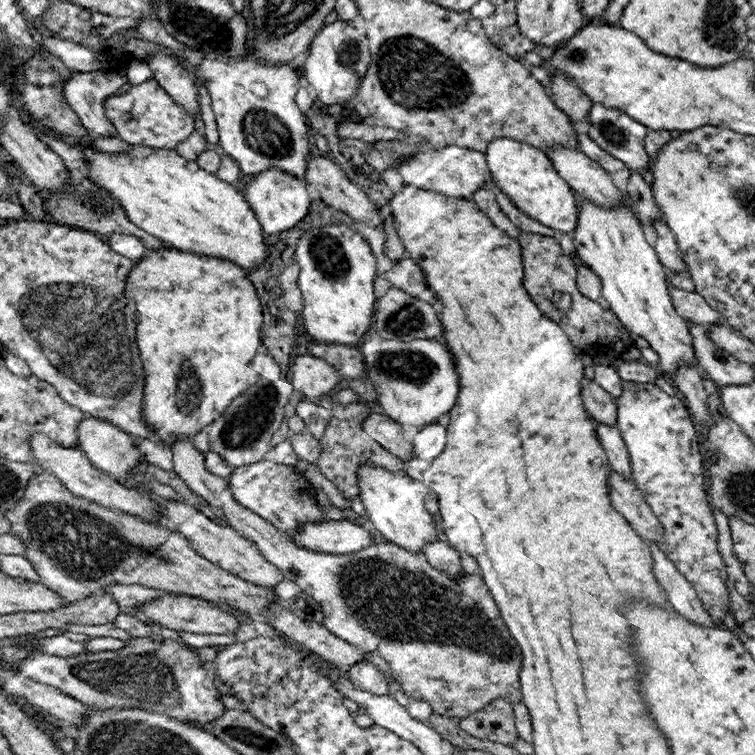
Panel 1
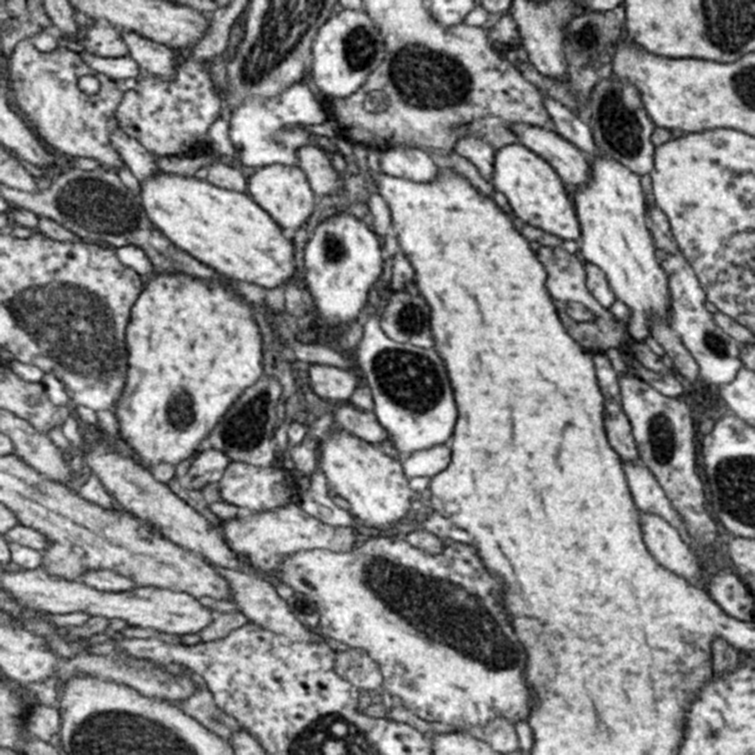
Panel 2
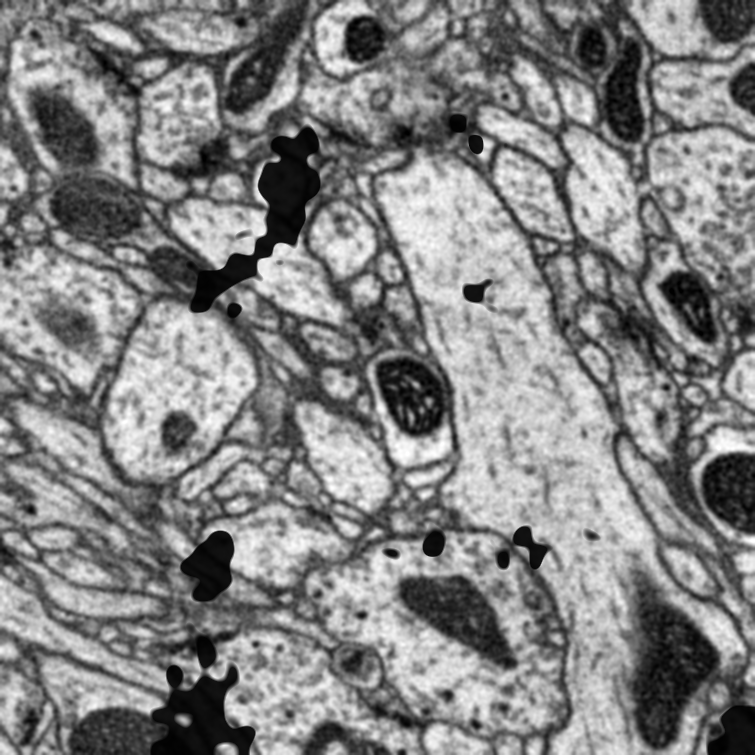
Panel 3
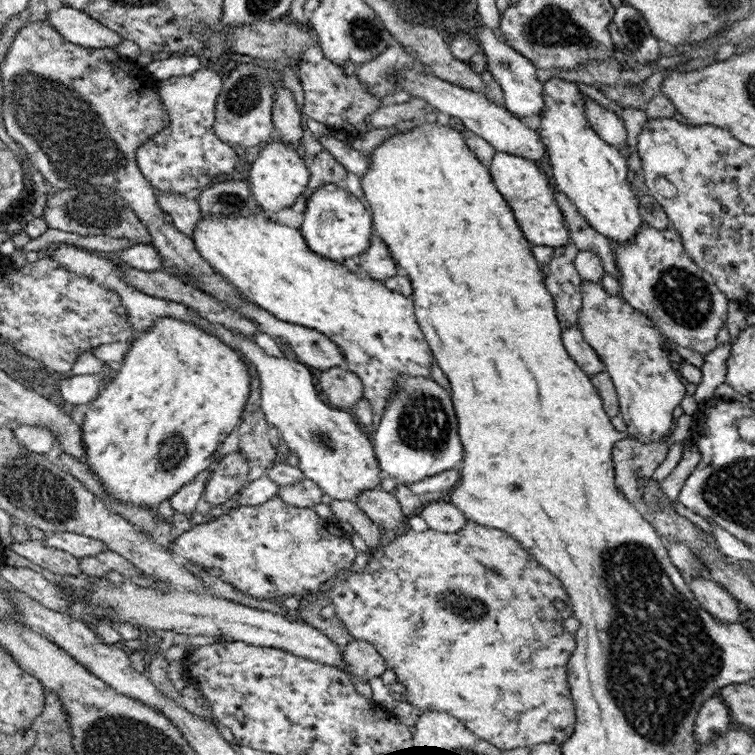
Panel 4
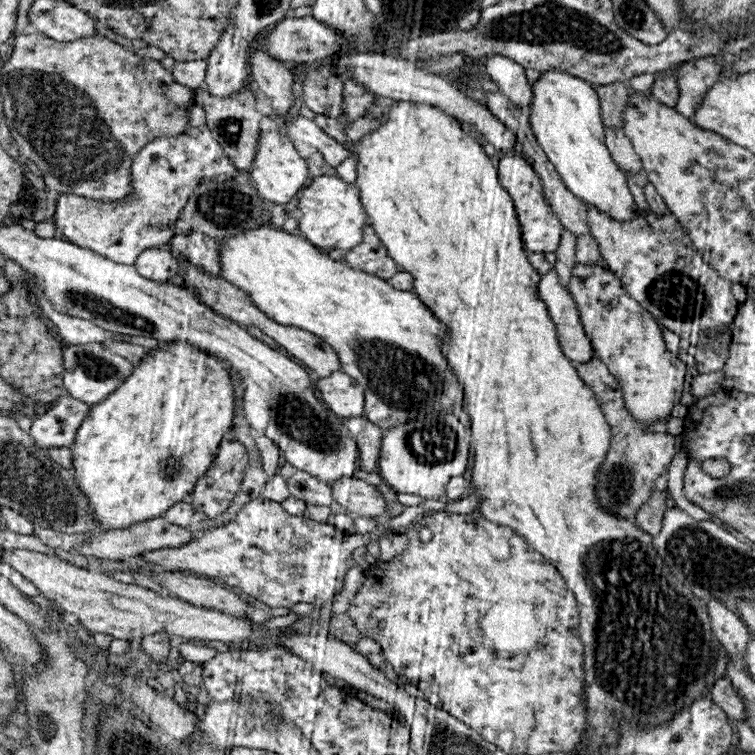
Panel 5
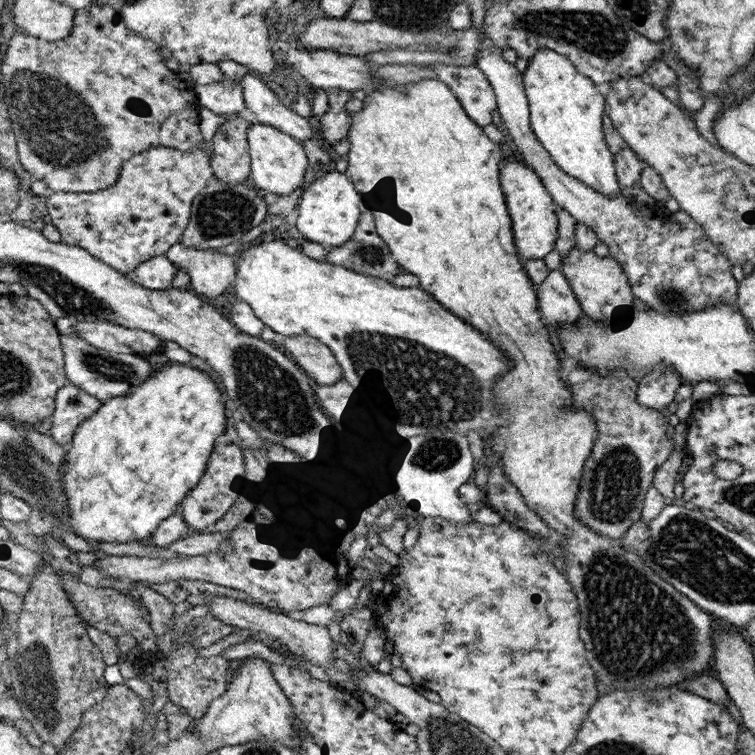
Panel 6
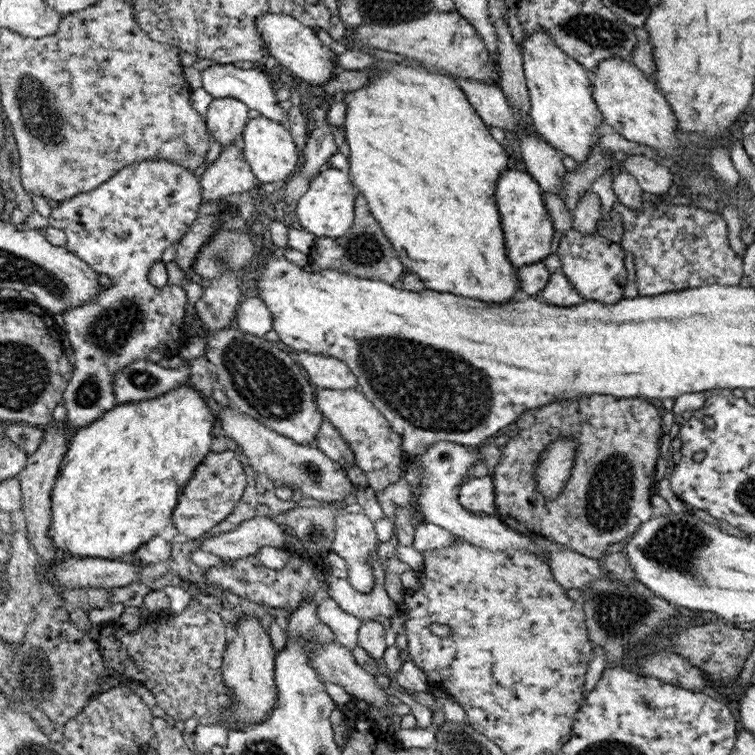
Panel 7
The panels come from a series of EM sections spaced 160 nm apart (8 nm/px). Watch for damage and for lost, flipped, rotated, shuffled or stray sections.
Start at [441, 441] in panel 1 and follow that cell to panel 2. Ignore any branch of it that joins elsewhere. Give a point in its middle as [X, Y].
[430, 462]

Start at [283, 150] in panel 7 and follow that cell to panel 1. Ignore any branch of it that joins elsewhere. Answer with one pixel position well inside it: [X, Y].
[281, 201]

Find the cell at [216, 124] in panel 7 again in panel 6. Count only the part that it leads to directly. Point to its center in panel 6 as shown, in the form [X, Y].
[226, 98]

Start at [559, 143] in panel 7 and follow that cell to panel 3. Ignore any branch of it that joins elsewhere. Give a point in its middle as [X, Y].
[603, 199]

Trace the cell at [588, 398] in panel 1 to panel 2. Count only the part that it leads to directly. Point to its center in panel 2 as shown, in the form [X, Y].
[619, 431]

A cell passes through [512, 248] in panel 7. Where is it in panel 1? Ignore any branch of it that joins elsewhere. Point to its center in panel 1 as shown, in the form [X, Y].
[527, 175]

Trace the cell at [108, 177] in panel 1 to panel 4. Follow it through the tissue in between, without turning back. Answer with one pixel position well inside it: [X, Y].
[377, 330]

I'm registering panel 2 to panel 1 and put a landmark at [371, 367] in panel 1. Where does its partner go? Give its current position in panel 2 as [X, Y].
[378, 371]

